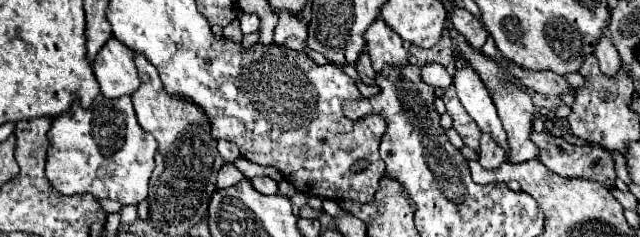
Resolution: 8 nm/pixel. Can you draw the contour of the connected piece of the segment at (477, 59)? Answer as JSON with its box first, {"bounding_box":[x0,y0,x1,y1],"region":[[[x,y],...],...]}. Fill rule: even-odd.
{"bounding_box":[456,32,538,164],"region":[[[456,32],[456,52],[466,58],[474,70],[480,74],[480,78],[484,80],[484,84],[488,86],[492,98],[494,98],[494,104],[498,108],[498,116],[502,120],[502,126],[506,130],[506,138],[508,138],[508,162],[512,164],[520,164],[520,162],[526,162],[526,160],[532,160],[538,156],[534,144],[530,144],[530,132],[532,132],[532,120],[534,120],[534,106],[532,106],[532,100],[530,96],[526,94],[524,88],[518,88],[514,84],[508,84],[506,82],[506,76],[502,76],[498,72],[500,64],[486,58],[482,52],[474,52],[474,48],[466,48],[466,40],[462,40],[462,36],[458,36]]]}

